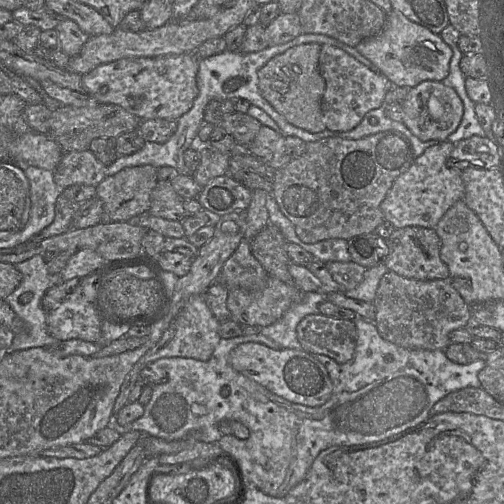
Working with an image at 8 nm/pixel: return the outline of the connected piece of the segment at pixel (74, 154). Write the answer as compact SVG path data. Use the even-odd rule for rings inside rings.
M89 149L63 152L54 170L54 181L62 192L76 184L97 187L105 177L106 166Z

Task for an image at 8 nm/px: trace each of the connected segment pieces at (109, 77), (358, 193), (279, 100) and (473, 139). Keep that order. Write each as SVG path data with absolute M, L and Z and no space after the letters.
M195 53L156 58L123 58L102 64L82 76L82 86L94 101L115 104L141 120L177 120L192 107L199 93Z
M395 130L378 132L358 140L323 138L308 142L301 156L276 170L271 194L303 242L316 243L331 238L349 240L373 232L385 220L380 205L396 178L411 166L414 159L409 139Z
M319 43L301 44L271 58L258 71L258 86L261 95L290 124L311 133L326 129L321 110L325 81L319 71Z
M474 135L454 144L448 157L448 167L458 170L467 167L499 169L501 161L501 148L495 137Z

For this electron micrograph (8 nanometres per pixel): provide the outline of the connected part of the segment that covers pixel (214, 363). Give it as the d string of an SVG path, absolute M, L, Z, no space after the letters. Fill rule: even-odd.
M321 291L316 292L306 292L303 295L303 299L296 305L291 306L285 314L275 323L265 326L262 328L261 334L257 335L242 335L234 338L221 338L220 342L216 346L211 358L207 361L200 361L192 358L184 358L184 357L167 357L167 358L160 358L150 364L148 364L145 368L142 369L139 381L142 382L144 386L151 386L153 389L151 399L145 405L145 410L143 415L138 418L137 420L130 423L125 428L119 428L122 433L131 430L137 430L142 432L143 434L148 434L153 437L157 437L166 441L177 441L184 439L186 437L193 437L196 441L202 442L212 442L218 443L221 447L224 455L226 458L232 460L242 471L247 485L254 485L256 488L264 492L265 494L272 496L272 497L283 497L285 496L293 487L299 484L304 478L306 477L312 463L314 462L315 458L318 454L325 450L330 446L355 446L360 444L367 444L372 442L378 442L389 438L397 438L399 434L414 428L424 422L427 418L432 415L432 407L434 404L448 395L451 392L457 391L464 387L473 387L473 388L480 388L481 383L478 379L478 373L485 367L485 360L479 358L471 363L468 364L459 364L451 361L446 355L443 350L426 350L426 349L407 349L395 345L385 339L383 339L378 330L376 325L373 321L366 320L362 317L356 317L354 320L356 328L357 328L357 341L356 347L354 350L353 357L346 363L337 363L334 359L322 355L316 354L313 355L318 359L326 368L329 377L333 384L333 392L331 397L328 401L326 401L323 405L317 407L309 407L302 404L297 404L290 402L284 399L281 396L278 396L271 391L269 391L266 387L262 386L261 384L257 383L256 381L246 377L245 375L237 372L231 366L229 362L229 356L231 351L236 348L238 345L246 342L257 342L266 345L269 348L278 350L283 348L289 349L296 349L302 350L302 346L298 340L297 336L297 327L302 319L307 315L312 314L320 314L319 312L319 305L326 301L326 294ZM221 421L239 421L243 423L250 431L250 436L248 439L239 439L235 435L222 435L218 429L218 424Z

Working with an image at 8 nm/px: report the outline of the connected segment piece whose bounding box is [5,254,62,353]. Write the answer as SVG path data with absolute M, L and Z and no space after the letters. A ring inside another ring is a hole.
M41 254L34 255L27 260L14 264L22 274L20 284L9 294L5 301L12 310L23 320L25 330L14 334L14 339L9 348L9 353L18 350L25 350L33 347L49 347L57 340L54 338L47 327L47 311L43 309L41 300L45 292L52 286L62 282L60 274L51 274L47 268L47 262Z

